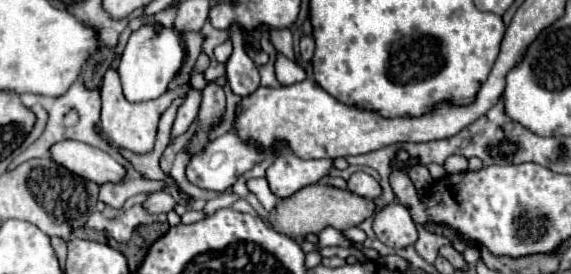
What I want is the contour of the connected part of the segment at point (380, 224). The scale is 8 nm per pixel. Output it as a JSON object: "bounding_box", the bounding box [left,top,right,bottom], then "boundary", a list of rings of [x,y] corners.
{"bounding_box":[372,201,418,249],"boundary":[[[398,201],[382,207],[378,213],[374,213],[374,225],[372,225],[376,237],[384,241],[384,245],[392,249],[402,249],[408,245],[414,245],[418,239],[416,225],[410,217],[410,211],[400,205]]]}

